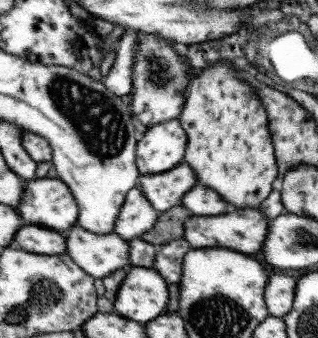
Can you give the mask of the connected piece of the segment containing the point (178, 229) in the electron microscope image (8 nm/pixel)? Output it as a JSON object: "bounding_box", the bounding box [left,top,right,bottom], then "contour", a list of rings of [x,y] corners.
{"bounding_box":[141,204,194,245],"contour":[[[183,204],[161,212],[157,222],[151,230],[148,230],[141,238],[154,245],[170,243],[184,238],[186,235],[185,223],[194,216],[191,209]]]}

